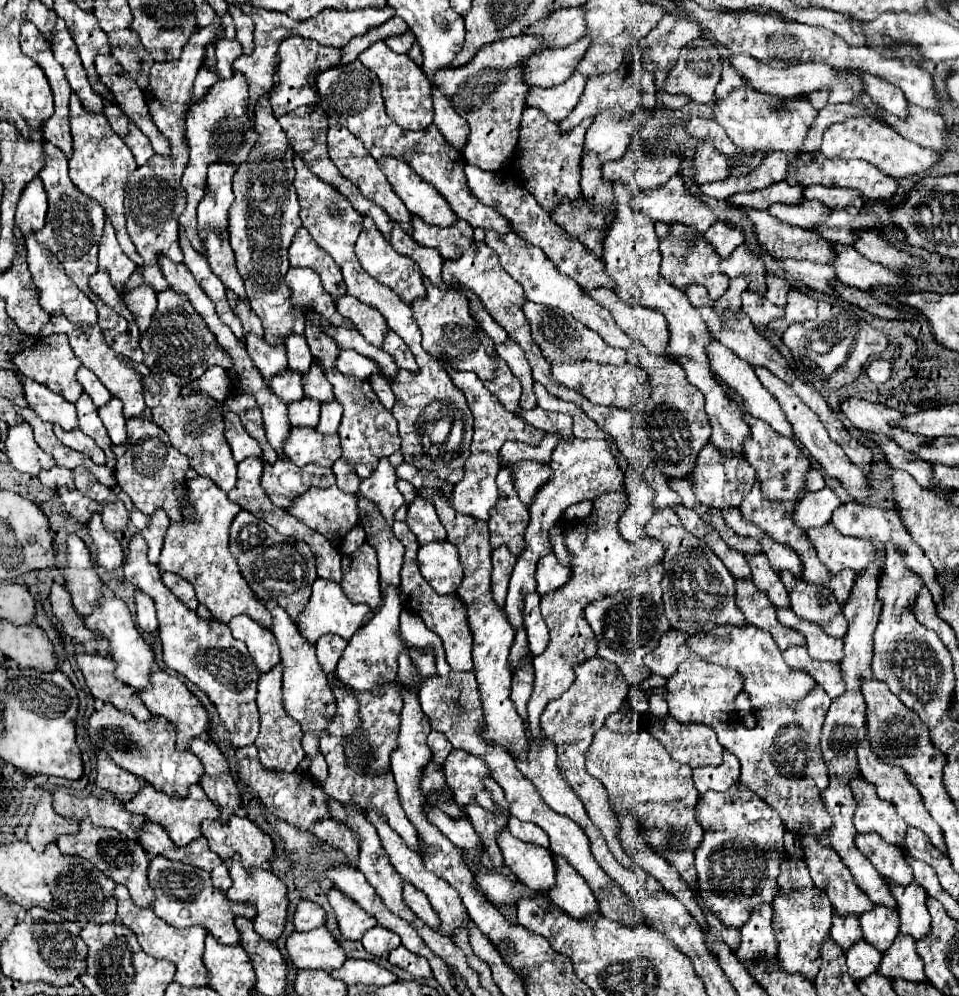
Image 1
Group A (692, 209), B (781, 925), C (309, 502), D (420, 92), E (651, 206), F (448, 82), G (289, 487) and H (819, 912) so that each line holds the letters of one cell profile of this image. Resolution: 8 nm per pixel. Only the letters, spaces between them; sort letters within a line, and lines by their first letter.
A E
B H
C
D
F
G

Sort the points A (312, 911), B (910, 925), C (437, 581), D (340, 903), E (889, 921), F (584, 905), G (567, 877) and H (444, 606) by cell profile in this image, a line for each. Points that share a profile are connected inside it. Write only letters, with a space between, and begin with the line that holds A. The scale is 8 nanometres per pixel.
A
B
C
D
E
F G
H

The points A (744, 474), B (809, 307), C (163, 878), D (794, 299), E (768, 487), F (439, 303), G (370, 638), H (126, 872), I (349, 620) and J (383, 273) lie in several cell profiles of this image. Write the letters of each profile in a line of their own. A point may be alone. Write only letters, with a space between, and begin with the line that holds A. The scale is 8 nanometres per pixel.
A
B D
C
E
F
G
H
I
J

